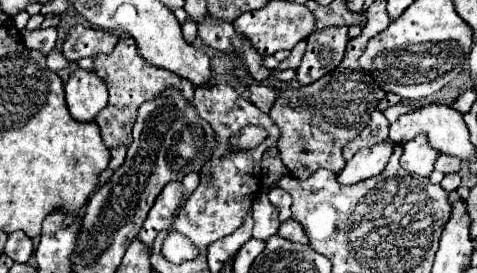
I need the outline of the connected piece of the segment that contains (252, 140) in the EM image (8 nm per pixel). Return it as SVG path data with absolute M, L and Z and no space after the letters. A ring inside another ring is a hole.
M246 126L240 134L230 138L230 144L232 144L232 150L238 150L238 152L250 150L250 148L258 146L266 136L268 136L268 132L260 126Z

